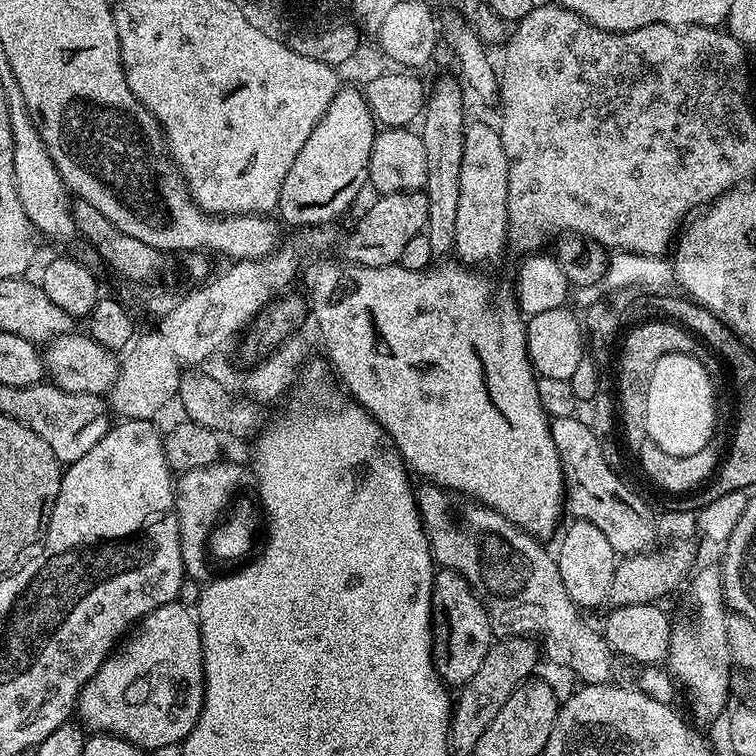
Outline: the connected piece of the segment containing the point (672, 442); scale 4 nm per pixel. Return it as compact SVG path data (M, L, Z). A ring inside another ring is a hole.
M670 353L658 359L646 394L646 430L649 441L666 450L666 454L698 454L718 428L716 392L702 362L697 359L686 353Z

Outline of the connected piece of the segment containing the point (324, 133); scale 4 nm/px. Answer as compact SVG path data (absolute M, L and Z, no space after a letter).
M341 87L334 102L326 106L318 126L310 130L310 138L298 150L298 158L294 158L294 166L290 166L286 182L282 182L279 219L303 230L328 226L331 220L338 219L368 184L368 163L377 131L363 91L359 87Z

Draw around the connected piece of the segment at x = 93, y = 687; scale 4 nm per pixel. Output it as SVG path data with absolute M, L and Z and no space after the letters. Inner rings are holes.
M180 603L163 604L143 616L139 624L131 629L127 639L112 655L104 659L94 678L86 682L76 700L74 712L77 717L80 715L79 723L89 733L105 732L111 736L120 736L139 748L155 750L171 744L183 744L190 730L194 730L204 705L204 659L200 622L191 607L187 608Z

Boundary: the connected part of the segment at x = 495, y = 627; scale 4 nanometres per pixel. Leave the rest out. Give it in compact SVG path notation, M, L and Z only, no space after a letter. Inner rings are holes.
M424 482L421 485L421 488L419 485L415 489L416 506L420 509L420 520L428 535L433 561L441 569L449 568L466 578L468 585L476 591L476 597L484 603L493 633L500 638L539 638L546 660L560 668L569 668L580 679L581 685L613 683L615 676L612 675L616 672L617 657L603 635L597 629L595 632L590 625L584 624L580 617L583 616L581 609L573 604L570 594L566 594L566 586L562 586L562 574L556 565L555 555L551 551L548 553L544 549L547 547L535 536L515 528L509 520L486 505L477 504L475 500L459 494L453 495L447 488L439 488L436 484Z

